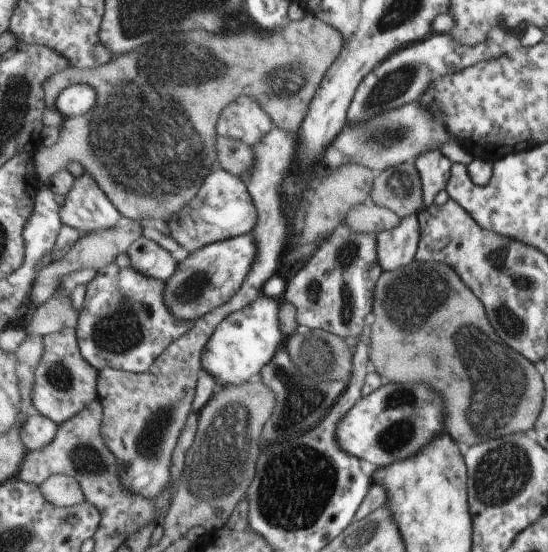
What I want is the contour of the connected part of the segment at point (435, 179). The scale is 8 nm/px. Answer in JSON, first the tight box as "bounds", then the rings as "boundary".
{"bounds":[413,149,451,208],"boundary":[[[432,149],[413,162],[418,169],[419,181],[422,185],[422,208],[425,208],[433,204],[434,195],[445,188],[451,163],[439,149]]]}

